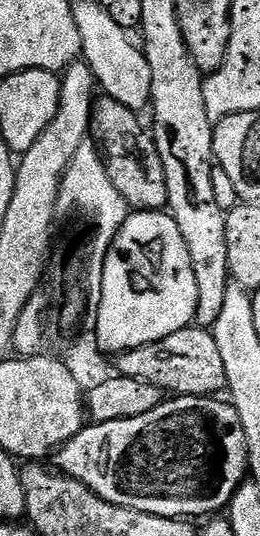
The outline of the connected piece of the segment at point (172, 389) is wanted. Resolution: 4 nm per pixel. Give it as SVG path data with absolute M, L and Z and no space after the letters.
M190 327L183 331L175 331L175 335L167 335L167 339L159 339L150 345L137 347L120 354L116 358L116 372L123 377L143 379L155 387L159 387L166 394L179 397L211 397L226 388L227 371L223 367L223 355L219 355L219 343L215 343L212 332L205 327Z

